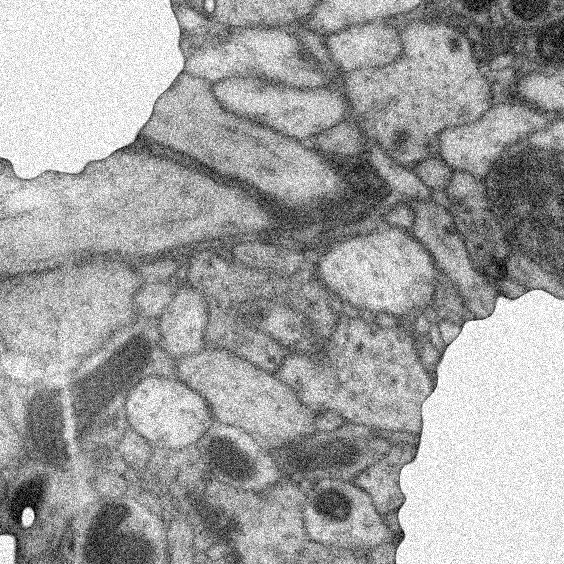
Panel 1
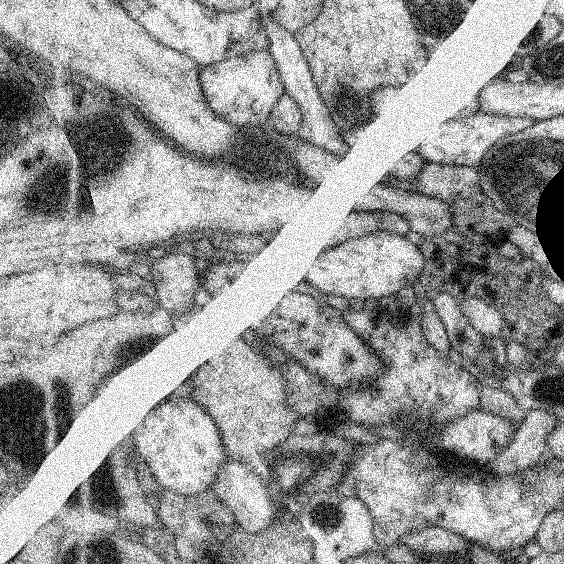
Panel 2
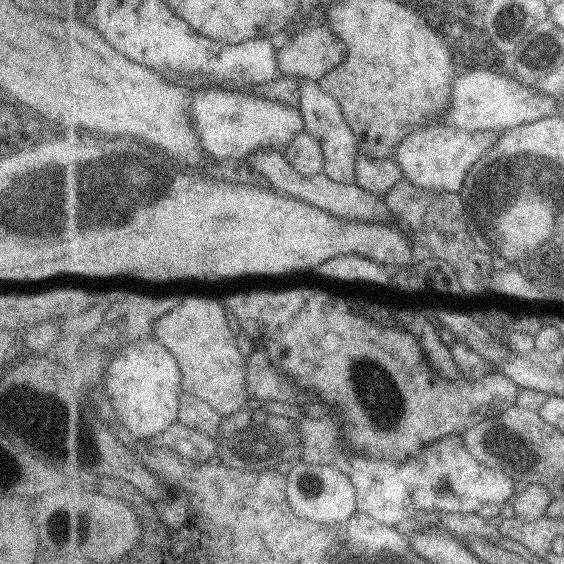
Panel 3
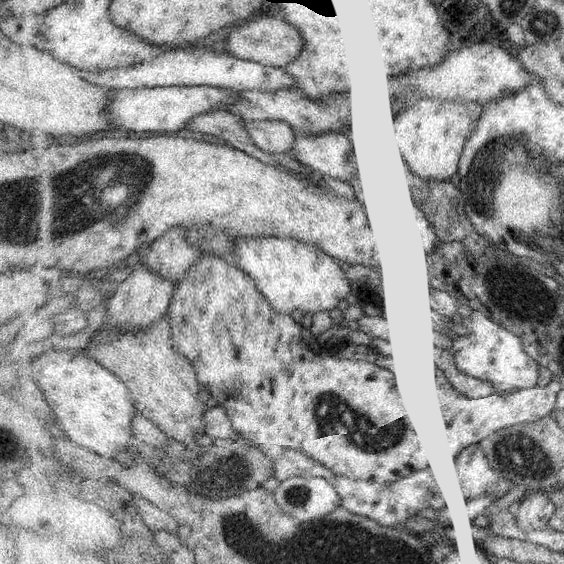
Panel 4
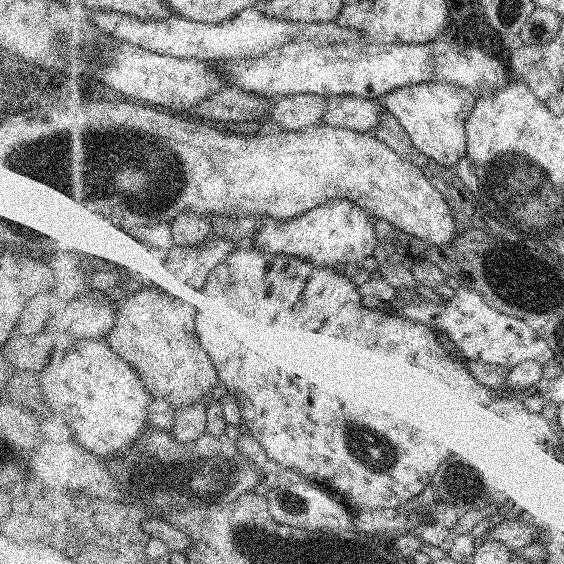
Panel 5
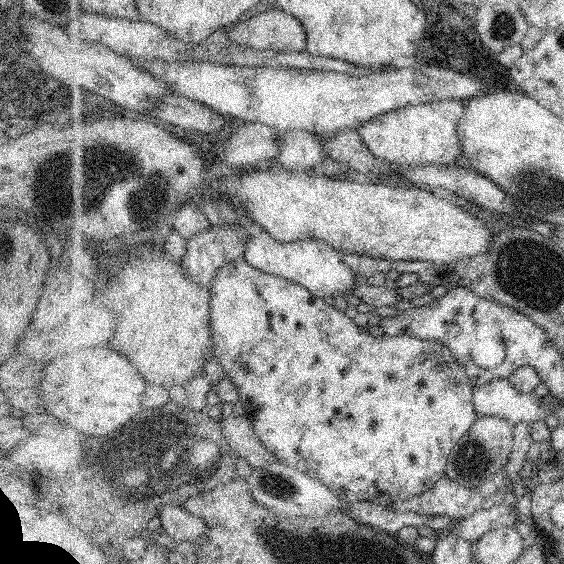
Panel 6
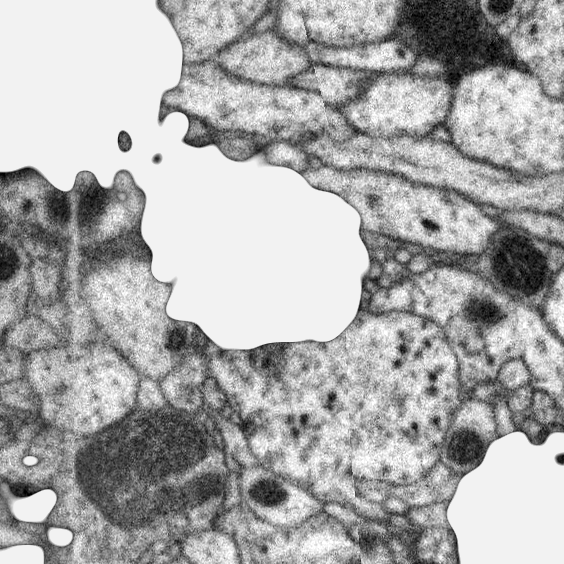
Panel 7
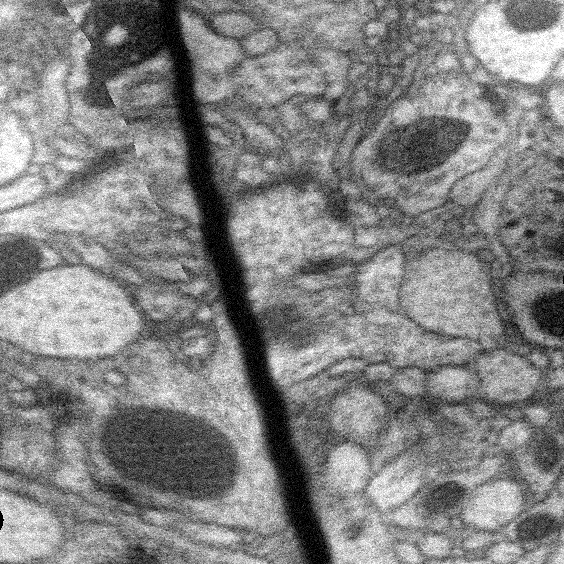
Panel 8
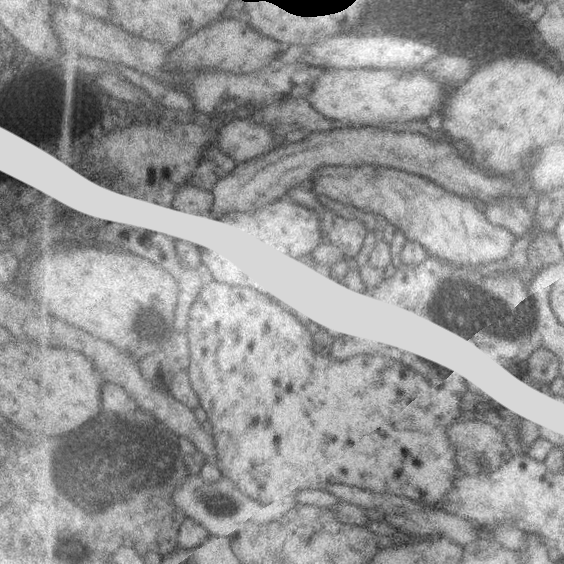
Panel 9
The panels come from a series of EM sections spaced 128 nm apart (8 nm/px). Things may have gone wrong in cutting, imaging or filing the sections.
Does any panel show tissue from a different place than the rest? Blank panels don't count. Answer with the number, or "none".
8

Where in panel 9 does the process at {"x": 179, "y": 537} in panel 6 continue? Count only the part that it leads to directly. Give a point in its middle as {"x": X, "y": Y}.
{"x": 213, "y": 555}

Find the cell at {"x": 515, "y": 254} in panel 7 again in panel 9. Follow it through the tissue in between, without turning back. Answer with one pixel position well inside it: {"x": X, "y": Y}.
{"x": 547, "y": 251}

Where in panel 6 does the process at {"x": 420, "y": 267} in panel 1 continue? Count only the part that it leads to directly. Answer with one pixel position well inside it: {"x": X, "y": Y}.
{"x": 312, "y": 264}

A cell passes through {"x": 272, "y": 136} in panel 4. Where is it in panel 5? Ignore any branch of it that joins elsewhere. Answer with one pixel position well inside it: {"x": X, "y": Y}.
{"x": 298, "y": 111}

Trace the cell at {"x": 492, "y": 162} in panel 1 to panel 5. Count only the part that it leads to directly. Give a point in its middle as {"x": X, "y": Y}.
{"x": 436, "y": 123}

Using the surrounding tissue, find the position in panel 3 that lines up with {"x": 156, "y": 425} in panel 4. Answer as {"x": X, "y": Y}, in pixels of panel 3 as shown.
{"x": 187, "y": 386}

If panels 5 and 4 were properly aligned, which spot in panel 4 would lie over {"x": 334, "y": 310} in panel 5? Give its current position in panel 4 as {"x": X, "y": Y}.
{"x": 301, "y": 352}

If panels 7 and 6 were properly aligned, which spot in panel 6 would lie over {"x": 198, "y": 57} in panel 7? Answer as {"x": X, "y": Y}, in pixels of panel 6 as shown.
{"x": 187, "y": 43}

